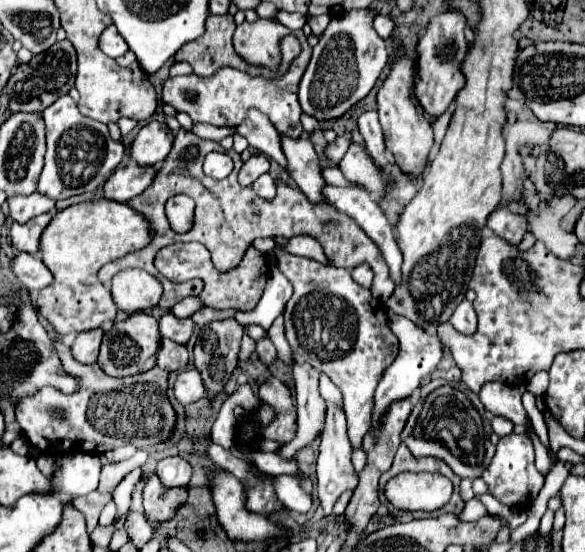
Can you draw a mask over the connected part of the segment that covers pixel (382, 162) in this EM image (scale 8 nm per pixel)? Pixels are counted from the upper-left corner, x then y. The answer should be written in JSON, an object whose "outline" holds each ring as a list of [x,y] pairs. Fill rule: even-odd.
{"outline":[[[367,110],[359,116],[359,130],[361,130],[361,136],[365,140],[365,146],[367,146],[367,152],[371,154],[371,158],[377,162],[377,166],[387,166],[387,156],[385,156],[385,142],[383,142],[383,132],[381,132],[381,126],[379,126],[379,118],[377,118],[377,112],[375,110]]]}

